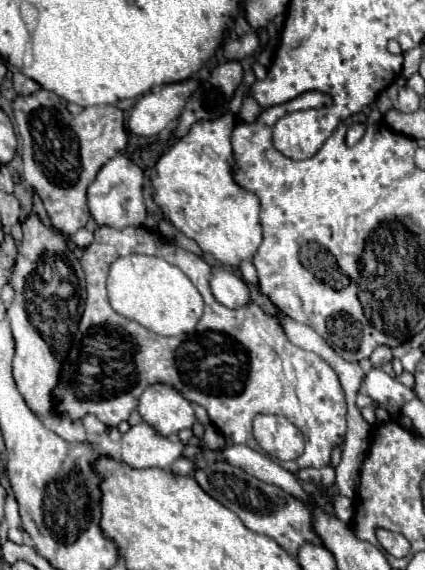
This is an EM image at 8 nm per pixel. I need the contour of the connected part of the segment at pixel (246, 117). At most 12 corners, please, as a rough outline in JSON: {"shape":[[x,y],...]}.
{"shape":[[244,97],[240,119],[254,123],[262,107],[252,99]]}

